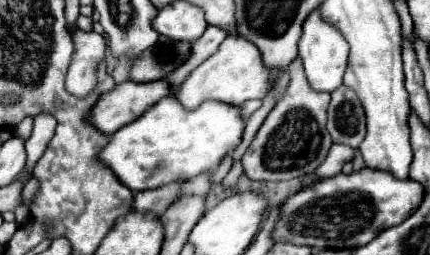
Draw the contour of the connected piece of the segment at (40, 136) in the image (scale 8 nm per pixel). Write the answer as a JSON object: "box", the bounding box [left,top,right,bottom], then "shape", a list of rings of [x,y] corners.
{"box":[25,115,55,177],"shape":[[[37,115],[35,117],[35,127],[33,127],[33,133],[31,137],[25,141],[25,149],[27,149],[27,165],[25,165],[25,173],[27,177],[33,175],[33,167],[35,163],[41,159],[49,139],[53,137],[53,131],[55,131],[55,119],[51,115]]]}

